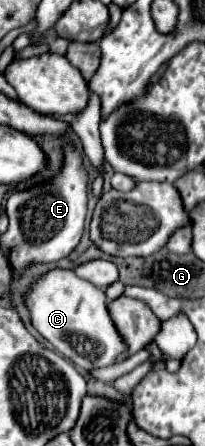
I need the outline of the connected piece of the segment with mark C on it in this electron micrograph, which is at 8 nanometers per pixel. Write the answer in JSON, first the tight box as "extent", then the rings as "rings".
{"extent":[24,269,126,369],"rings":[[[50,269],[32,281],[30,289],[24,293],[24,305],[34,329],[50,341],[58,353],[68,357],[76,367],[80,365],[80,369],[112,365],[126,349],[108,315],[106,303],[108,299],[104,291],[84,279],[78,279],[72,269]]]}

